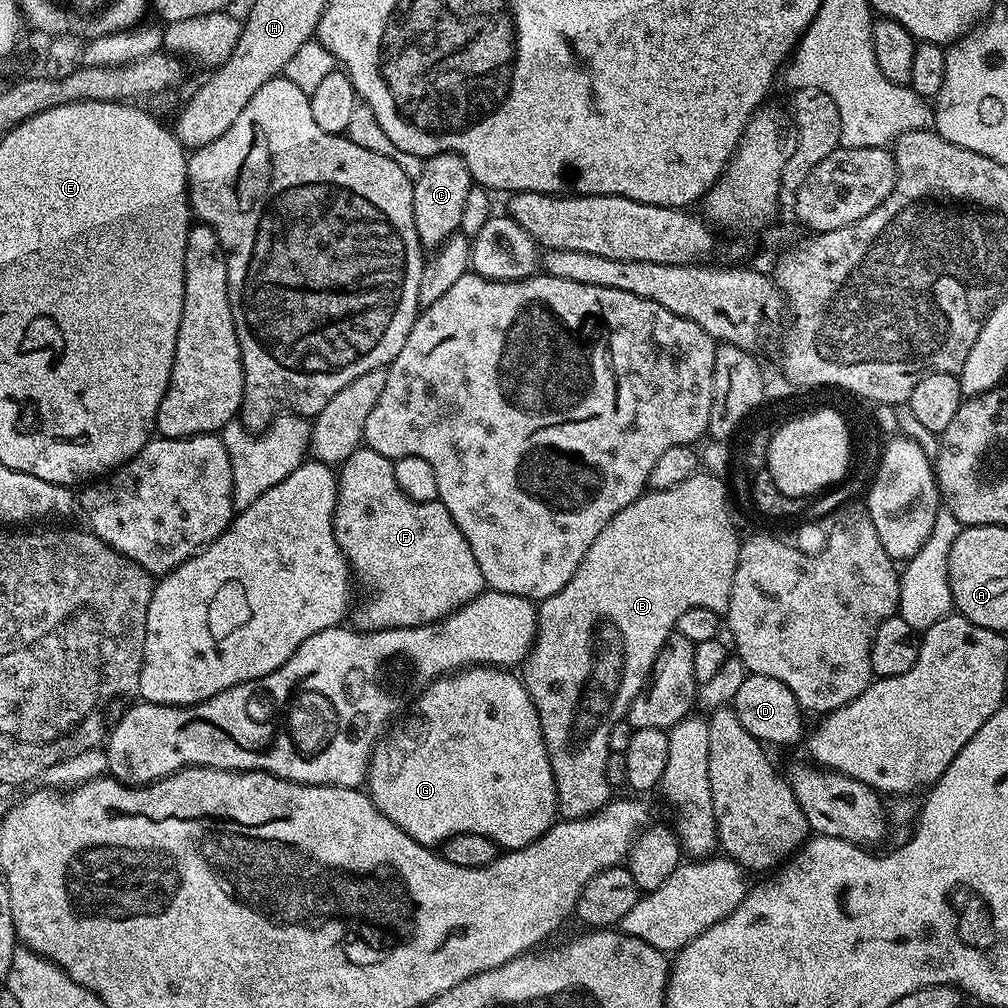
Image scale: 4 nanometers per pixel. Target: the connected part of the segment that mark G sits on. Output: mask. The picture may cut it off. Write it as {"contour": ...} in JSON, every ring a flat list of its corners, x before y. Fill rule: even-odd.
{"contour":[[473,666,445,674,439,680,435,680,425,692,420,693,419,703,420,716,416,712,410,713,411,711,409,711,403,719,393,723,372,752,372,760,368,764,366,791,371,796,376,809,386,818,390,818,390,822,394,822,394,826,398,826,403,832,410,834,410,838,414,838,414,842,429,846,443,845,444,841,449,840,451,836,457,836,463,832,494,834,499,847,504,850,525,848,530,842,542,838,542,834,546,834,546,830,550,830,558,819,556,787,554,786,554,774,550,770,550,758,546,750,538,710,526,690,523,679,512,670,491,666]]}

